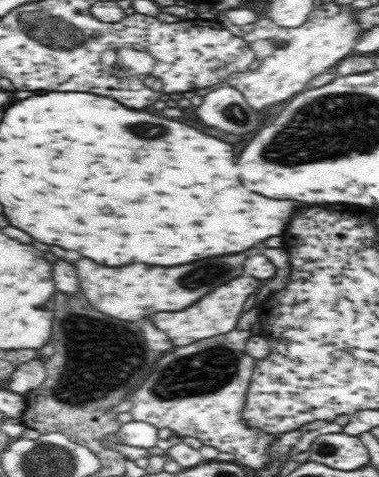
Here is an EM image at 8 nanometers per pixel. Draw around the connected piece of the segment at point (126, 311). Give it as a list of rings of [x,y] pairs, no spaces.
[[[246,254],[224,256],[224,258],[206,258],[188,266],[174,266],[174,268],[160,268],[160,266],[142,266],[142,264],[128,264],[120,268],[98,266],[88,258],[76,262],[78,282],[86,296],[86,300],[100,312],[118,318],[136,322],[142,316],[150,316],[156,312],[170,312],[170,310],[184,310],[202,298],[206,292],[214,290],[214,286],[222,286],[230,278],[242,276],[242,262]]]

